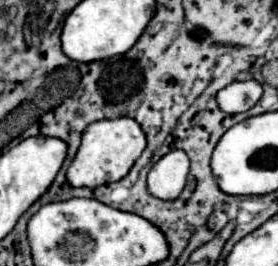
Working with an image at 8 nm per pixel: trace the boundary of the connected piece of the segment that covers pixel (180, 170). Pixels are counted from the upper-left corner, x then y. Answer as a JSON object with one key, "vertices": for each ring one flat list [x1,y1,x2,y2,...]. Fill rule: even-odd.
{"vertices":[[183,150,169,152,151,168,147,176,149,192,161,200,175,200,185,186,187,172,189,172,187,154]]}

